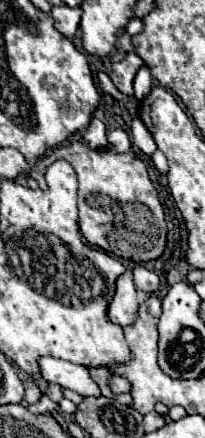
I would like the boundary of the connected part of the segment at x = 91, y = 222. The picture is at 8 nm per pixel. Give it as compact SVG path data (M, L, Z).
M72 139L56 147L48 157L40 159L30 177L46 189L44 173L54 161L68 161L80 181L78 223L84 239L116 257L134 261L152 261L162 255L166 245L166 219L158 193L148 177L146 165L134 153L116 153L112 149L90 149L84 141Z

